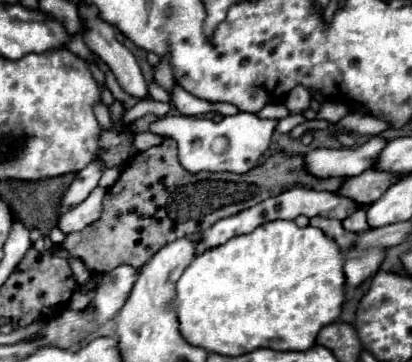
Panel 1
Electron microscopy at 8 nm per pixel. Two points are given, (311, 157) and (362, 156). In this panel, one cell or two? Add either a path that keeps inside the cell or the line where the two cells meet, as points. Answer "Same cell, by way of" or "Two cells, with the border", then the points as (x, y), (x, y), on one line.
Same cell, by way of (337, 165)

